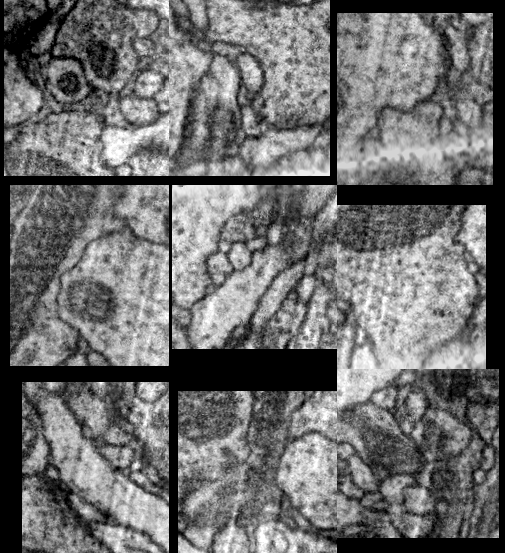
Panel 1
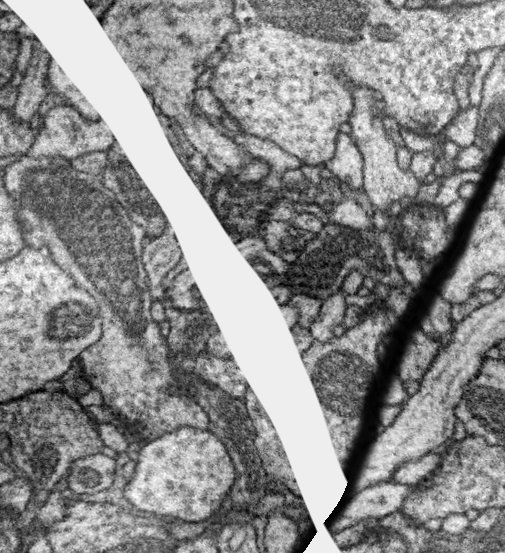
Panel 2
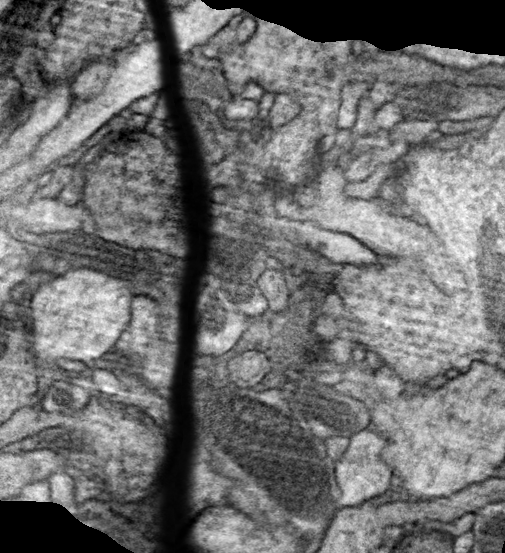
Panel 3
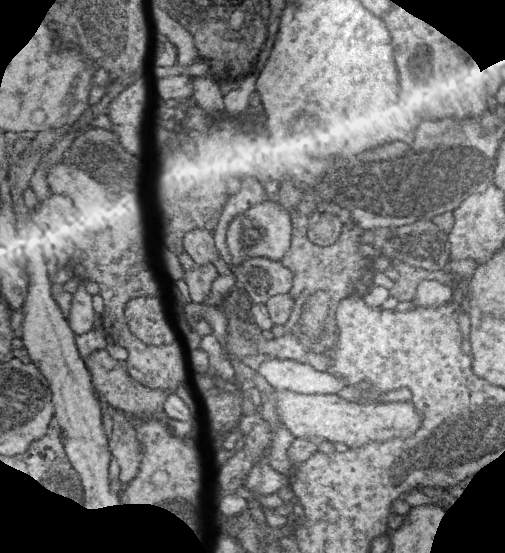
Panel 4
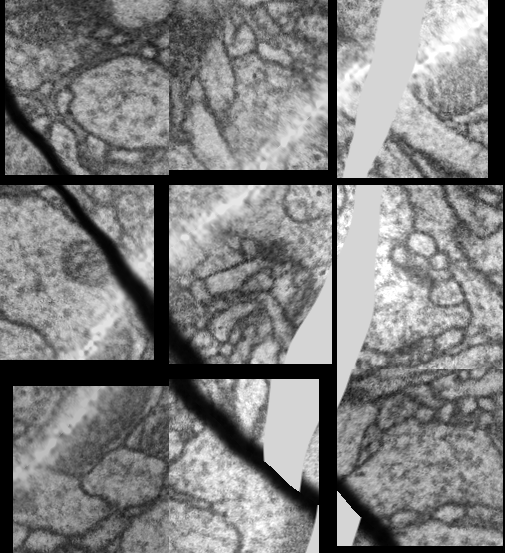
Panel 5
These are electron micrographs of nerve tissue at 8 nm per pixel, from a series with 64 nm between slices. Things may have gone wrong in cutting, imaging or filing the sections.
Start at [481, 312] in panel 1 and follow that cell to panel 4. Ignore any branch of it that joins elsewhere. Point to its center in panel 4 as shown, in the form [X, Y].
[429, 294]

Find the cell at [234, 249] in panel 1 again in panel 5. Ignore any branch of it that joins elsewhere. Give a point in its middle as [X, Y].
[424, 245]

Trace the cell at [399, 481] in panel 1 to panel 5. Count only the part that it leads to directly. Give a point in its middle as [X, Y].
[220, 257]

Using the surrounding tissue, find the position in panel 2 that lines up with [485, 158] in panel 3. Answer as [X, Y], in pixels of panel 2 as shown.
[452, 49]

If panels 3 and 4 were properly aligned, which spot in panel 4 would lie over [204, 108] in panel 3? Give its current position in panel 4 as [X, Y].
[153, 384]

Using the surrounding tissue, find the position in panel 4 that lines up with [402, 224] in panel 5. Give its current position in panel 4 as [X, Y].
[159, 384]

